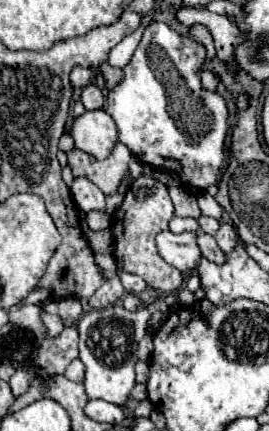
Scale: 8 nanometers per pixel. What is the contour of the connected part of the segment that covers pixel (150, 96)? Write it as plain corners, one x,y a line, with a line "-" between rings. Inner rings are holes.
151,22
145,28
143,38
129,64
123,68
121,82
113,90
109,90
105,104
105,112
117,122
119,142
123,142
143,164
177,174
183,188
191,192
201,192
217,182
217,176
225,162
225,138
229,130
227,100
219,92
209,92
201,86
203,62
203,44
177,34
163,22

